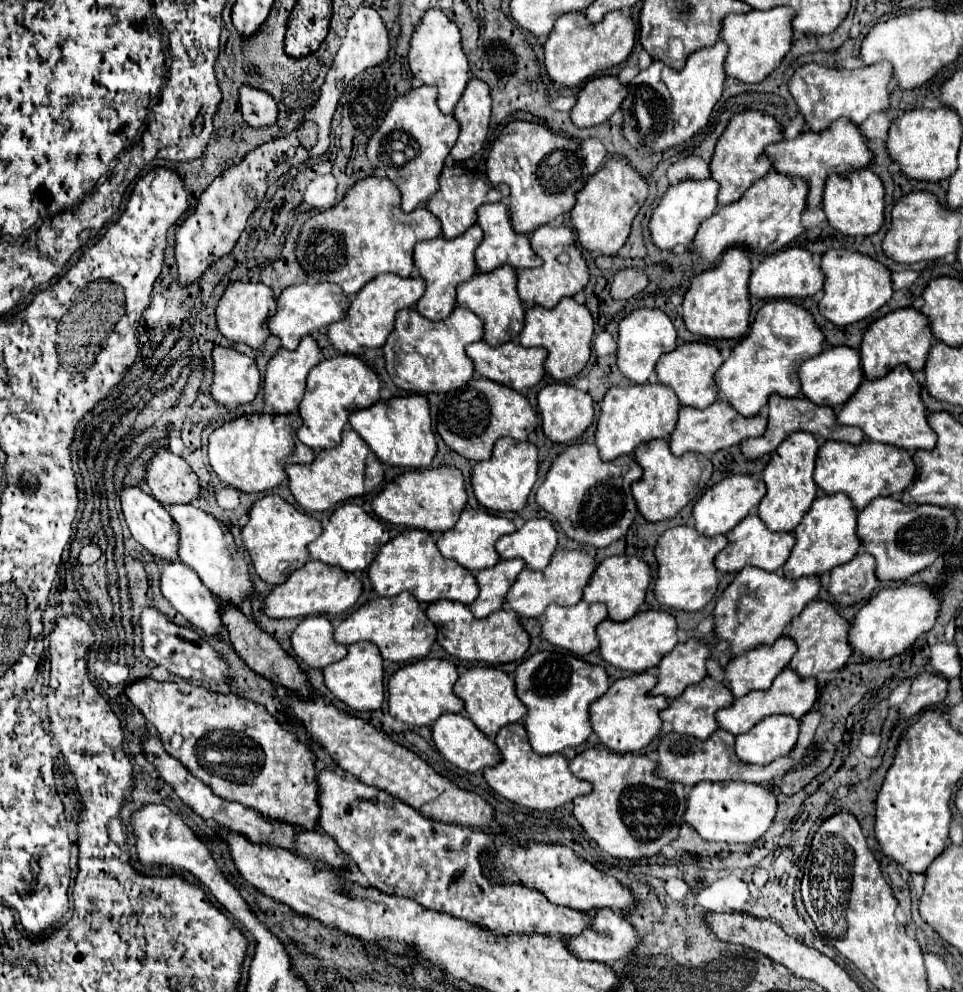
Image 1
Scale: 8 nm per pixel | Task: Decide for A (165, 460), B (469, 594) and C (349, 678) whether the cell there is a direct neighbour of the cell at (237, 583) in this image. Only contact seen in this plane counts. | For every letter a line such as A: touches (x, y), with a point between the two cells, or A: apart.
A: touches (178, 503)
B: apart
C: apart

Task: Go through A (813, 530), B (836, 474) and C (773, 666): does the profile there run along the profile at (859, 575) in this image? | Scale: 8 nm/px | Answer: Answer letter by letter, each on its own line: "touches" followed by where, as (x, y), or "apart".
A: touches (846, 561)
B: apart
C: apart

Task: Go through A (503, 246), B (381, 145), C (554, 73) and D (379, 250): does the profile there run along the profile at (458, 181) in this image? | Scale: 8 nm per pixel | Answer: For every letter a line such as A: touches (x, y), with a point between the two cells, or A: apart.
A: touches (482, 205)
B: touches (438, 185)
C: apart
D: touches (435, 217)

